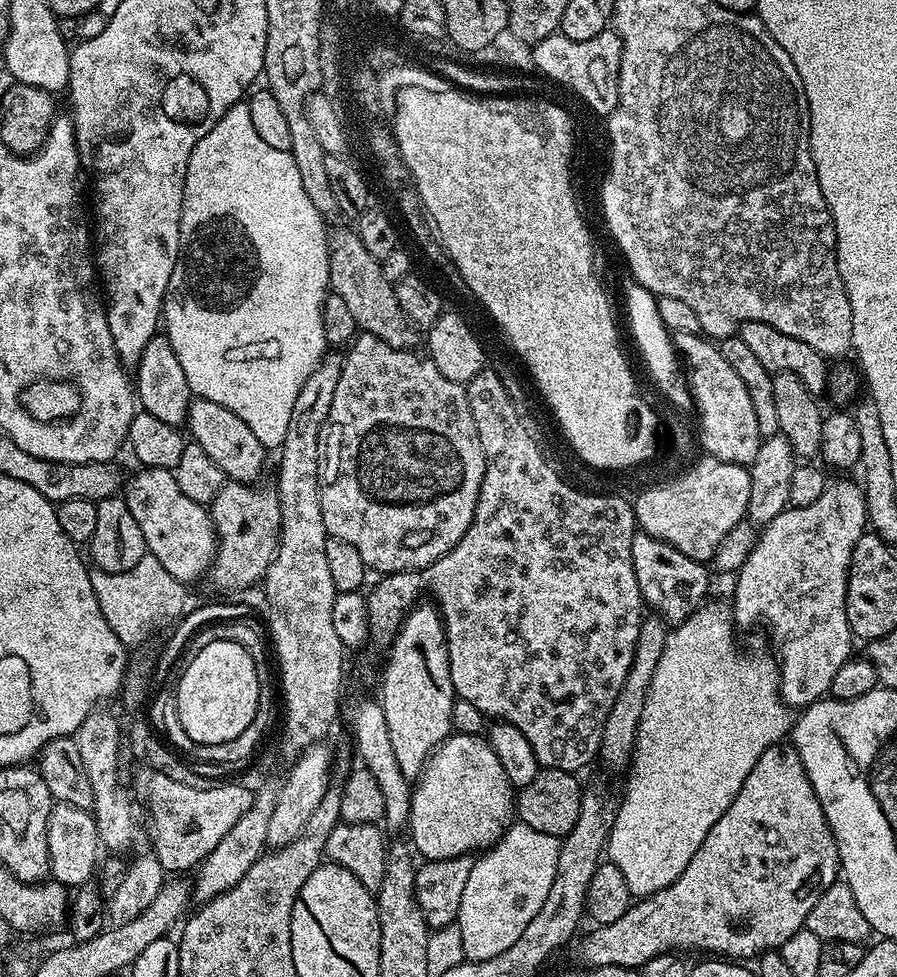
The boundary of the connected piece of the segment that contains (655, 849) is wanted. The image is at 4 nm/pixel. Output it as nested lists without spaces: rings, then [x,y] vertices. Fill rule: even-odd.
[[[705,603],[703,607],[697,610],[693,616],[683,620],[679,626],[673,627],[666,638],[666,646],[662,646],[662,658],[658,658],[658,666],[654,666],[654,678],[650,678],[650,690],[646,694],[646,706],[642,706],[642,722],[638,722],[638,734],[636,735],[636,745],[632,751],[632,763],[627,769],[628,785],[624,788],[624,797],[621,795],[618,800],[614,826],[608,835],[606,845],[607,859],[618,870],[622,870],[622,878],[626,878],[626,886],[630,886],[633,897],[643,898],[670,886],[686,870],[686,862],[694,858],[698,846],[702,846],[702,838],[726,814],[730,802],[742,790],[742,782],[750,770],[762,758],[762,754],[770,746],[781,743],[791,733],[794,723],[793,709],[784,703],[780,696],[780,669],[775,655],[764,652],[756,652],[753,656],[747,656],[744,652],[736,649],[736,640],[732,637],[732,628],[734,621],[732,619],[732,610],[727,603],[711,604]]]

